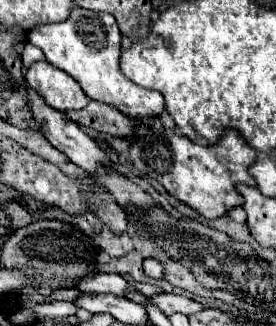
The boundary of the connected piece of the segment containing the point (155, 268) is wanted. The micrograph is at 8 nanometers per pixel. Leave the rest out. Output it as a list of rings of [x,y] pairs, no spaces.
[[[144,259],[144,273],[148,277],[154,277],[154,279],[160,279],[164,275],[164,267],[160,261],[156,259]]]

